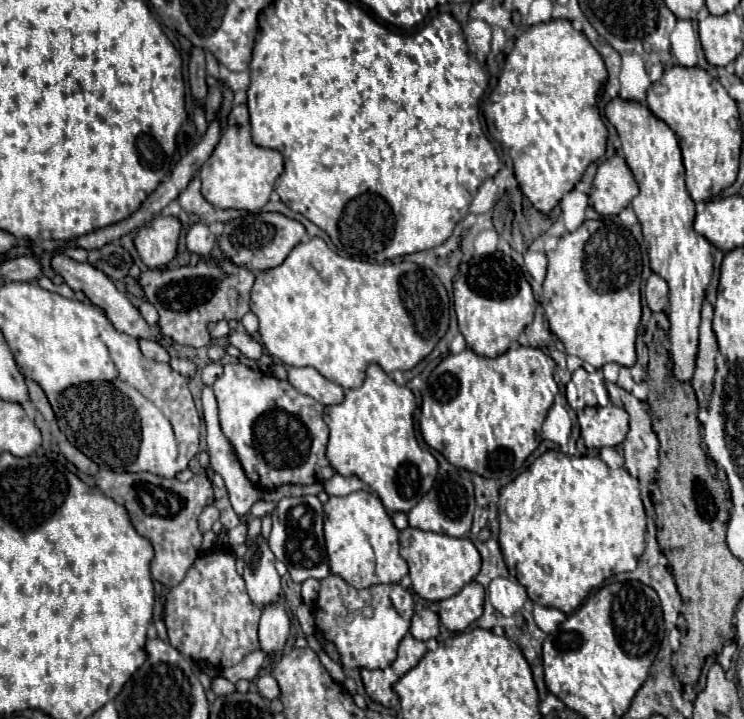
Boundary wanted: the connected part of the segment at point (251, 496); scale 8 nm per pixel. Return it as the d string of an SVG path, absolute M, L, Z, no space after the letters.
M205 386L203 390L203 416L205 416L205 424L207 424L207 452L209 452L209 458L211 458L211 468L213 472L221 474L221 478L225 480L225 486L227 486L227 492L229 492L229 498L231 498L231 504L233 504L233 510L239 514L239 516L245 516L249 514L251 506L261 500L261 492L257 490L257 486L245 476L237 456L235 456L235 450L233 446L229 444L229 440L225 438L223 430L221 430L221 424L219 424L219 416L217 416L217 402L215 402L215 396L213 396L213 390L209 386Z

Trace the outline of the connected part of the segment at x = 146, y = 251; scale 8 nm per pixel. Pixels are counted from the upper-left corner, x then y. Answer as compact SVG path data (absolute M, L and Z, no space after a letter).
M155 216L149 224L137 230L133 240L141 260L149 268L159 268L171 262L177 254L181 222L173 216Z

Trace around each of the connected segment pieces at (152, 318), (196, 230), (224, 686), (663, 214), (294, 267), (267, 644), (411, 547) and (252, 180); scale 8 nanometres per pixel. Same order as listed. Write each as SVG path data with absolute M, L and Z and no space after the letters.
M143 302L141 306L139 306L139 312L141 312L141 316L147 320L147 324L157 324L157 320L159 320L159 314L157 314L157 310L153 308L153 304L149 304L149 302Z
M195 224L191 226L191 230L187 232L187 250L191 254L197 254L201 258L209 258L213 246L215 246L215 236L211 234L211 230L203 224Z
M215 676L215 678L211 680L211 690L213 690L217 696L225 696L225 694L235 692L235 684L229 682L229 680L223 678L223 676Z
M615 98L607 104L605 108L607 120L615 126L621 146L623 146L623 156L627 166L631 168L637 184L639 184L639 194L631 200L631 206L639 218L643 238L649 242L649 266L655 274L659 274L667 284L669 284L669 354L673 362L673 374L681 382L689 382L693 372L695 372L695 360L697 360L697 348L699 348L699 316L701 316L701 306L705 300L705 290L711 282L713 276L713 256L711 256L711 244L699 236L693 230L693 218L695 218L695 204L685 188L685 170L683 170L683 160L681 160L681 150L677 136L673 130L659 118L655 118L645 104L639 102L627 102L621 98Z
M311 238L307 242L297 244L291 254L285 258L283 264L279 264L277 268L259 272L251 290L251 312L259 318L259 334L261 340L265 344L265 348L269 350L271 356L279 358L283 364L287 366L313 366L317 368L327 380L337 382L343 388L357 388L363 384L365 380L365 368L367 364L375 362L379 364L385 372L393 372L393 370L411 370L419 360L423 360L427 354L431 354L431 350L437 346L437 342L445 336L447 326L449 326L449 302L447 302L447 292L441 284L441 280L429 270L429 268L421 268L413 262L393 262L386 261L383 264L377 262L367 262L357 260L351 257L339 256L335 254L321 238Z
M283 600L279 604L271 604L263 608L261 622L259 622L261 650L269 658L275 658L285 648L287 636L289 636L289 616L287 616Z
M405 528L399 534L399 544L401 544L401 556L409 564L413 590L421 598L431 602L455 596L467 582L471 582L477 576L481 568L481 556L469 538L453 538L447 534Z
M227 126L215 146L211 158L203 164L199 176L203 182L203 198L219 208L235 208L255 212L269 202L273 184L283 172L283 156L277 150L265 150L251 142L249 126Z

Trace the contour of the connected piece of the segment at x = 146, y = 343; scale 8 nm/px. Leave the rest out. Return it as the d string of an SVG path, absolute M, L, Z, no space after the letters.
M141 338L141 340L139 340L139 346L141 346L141 352L143 352L147 358L153 358L153 360L159 360L159 362L169 362L169 352L167 352L159 342Z

